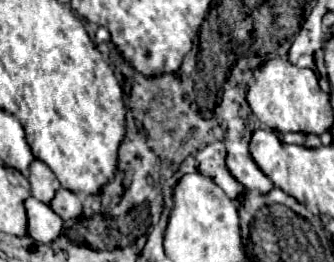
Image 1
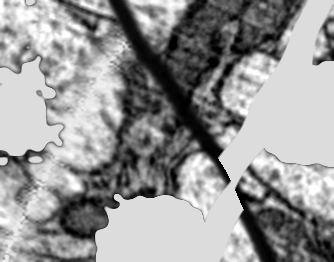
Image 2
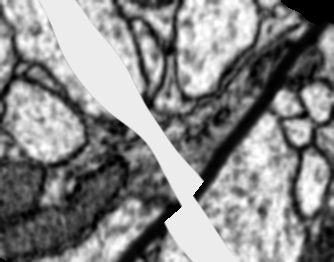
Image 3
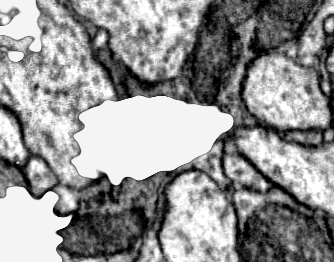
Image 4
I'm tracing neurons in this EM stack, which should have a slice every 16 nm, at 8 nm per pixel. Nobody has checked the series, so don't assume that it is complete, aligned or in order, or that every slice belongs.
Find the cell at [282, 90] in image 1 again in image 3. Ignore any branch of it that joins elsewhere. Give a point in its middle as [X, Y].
[38, 118]

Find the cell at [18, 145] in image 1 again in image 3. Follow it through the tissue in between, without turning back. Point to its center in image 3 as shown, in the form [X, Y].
[311, 183]

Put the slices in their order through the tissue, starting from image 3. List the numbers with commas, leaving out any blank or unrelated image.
3, 4, 2, 1

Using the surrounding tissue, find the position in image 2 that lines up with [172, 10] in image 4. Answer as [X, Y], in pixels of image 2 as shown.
[141, 7]

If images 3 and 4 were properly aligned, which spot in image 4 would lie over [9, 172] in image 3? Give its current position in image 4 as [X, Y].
[289, 28]

